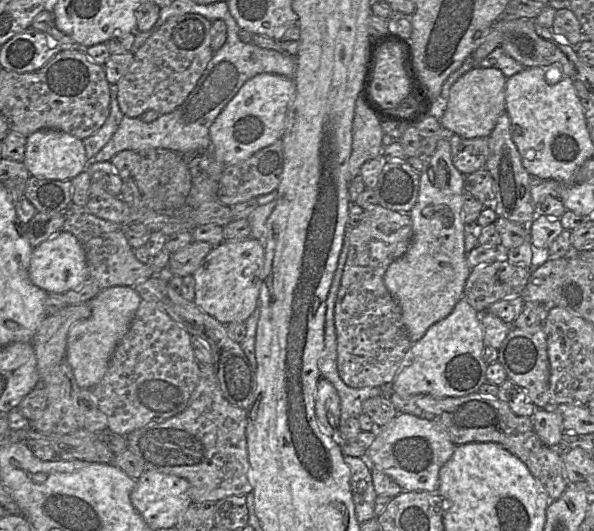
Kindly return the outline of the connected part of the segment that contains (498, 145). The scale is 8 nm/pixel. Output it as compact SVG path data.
M507 112L498 118L496 125L488 136L490 154L485 164L494 181L496 198L495 212L511 222L530 224L535 216L535 206L531 199L532 177L522 165L520 154L511 136L511 123Z

